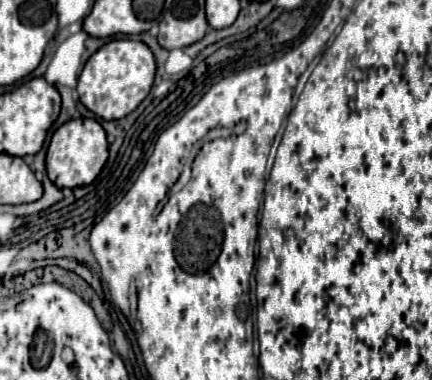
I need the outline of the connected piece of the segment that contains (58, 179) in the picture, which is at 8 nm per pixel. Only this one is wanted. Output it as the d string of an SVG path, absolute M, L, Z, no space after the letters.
M93 118L69 120L63 126L59 126L51 136L47 156L45 156L47 176L57 188L87 186L97 178L97 174L105 166L109 156L107 150L109 150L109 144L105 138L105 130L101 128L99 122L95 122Z

